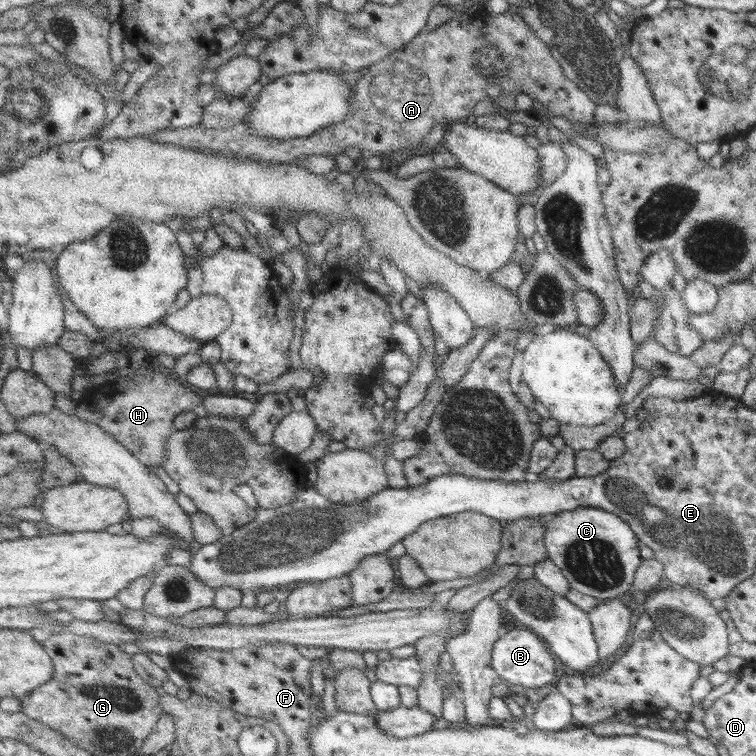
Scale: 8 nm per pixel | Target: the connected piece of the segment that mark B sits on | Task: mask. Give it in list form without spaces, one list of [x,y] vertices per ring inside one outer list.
[[[510,626],[494,643],[491,654],[492,668],[510,687],[531,694],[544,692],[551,688],[556,674],[556,664],[548,652],[546,644],[534,632],[526,627]]]

